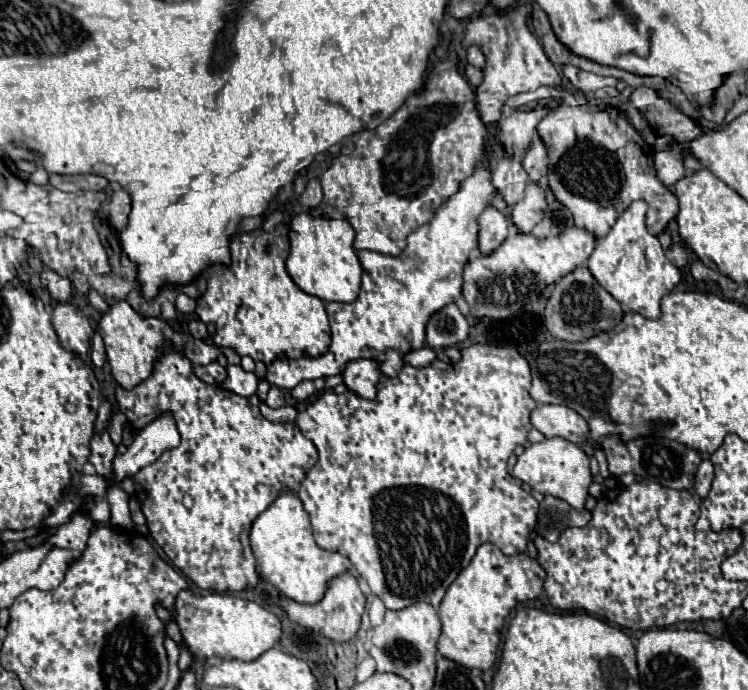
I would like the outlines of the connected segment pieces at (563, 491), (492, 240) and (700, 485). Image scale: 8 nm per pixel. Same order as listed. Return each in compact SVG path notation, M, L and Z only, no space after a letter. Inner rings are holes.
M549 438L539 444L531 444L525 448L525 452L517 458L517 464L513 468L513 474L529 484L533 490L541 494L551 494L555 498L565 500L575 510L585 508L585 500L589 496L589 484L593 482L591 470L589 470L589 456L583 452L579 444L573 444L563 438Z
M487 206L481 216L479 216L479 238L477 238L477 246L481 256L489 256L495 248L499 248L499 244L503 244L503 240L507 238L511 228L511 222L493 206Z
M703 460L697 474L695 474L695 494L699 498L705 498L709 494L711 482L713 482L713 464L709 460Z

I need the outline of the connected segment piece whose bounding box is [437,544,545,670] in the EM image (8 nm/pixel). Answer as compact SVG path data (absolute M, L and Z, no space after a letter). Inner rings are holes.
M481 544L471 564L459 572L439 604L441 636L437 640L437 650L445 658L455 660L465 668L491 668L497 658L499 632L505 618L517 606L517 602L537 598L543 590L543 582L545 570L537 560L529 558L527 554L505 556L493 544Z

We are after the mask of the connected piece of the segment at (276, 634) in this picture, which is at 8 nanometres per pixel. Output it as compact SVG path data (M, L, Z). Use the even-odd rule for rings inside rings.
M183 590L175 602L177 624L183 634L185 646L197 658L237 658L237 660L255 660L281 638L279 618L265 610L263 606L227 594L207 594L197 596L193 590Z

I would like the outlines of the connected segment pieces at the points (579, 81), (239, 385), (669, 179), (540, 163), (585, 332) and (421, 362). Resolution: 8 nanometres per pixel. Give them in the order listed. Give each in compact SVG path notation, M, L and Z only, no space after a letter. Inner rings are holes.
M563 66L563 76L567 76L569 82L583 94L589 94L589 92L595 92L599 88L617 84L615 78L603 78L603 76L595 76L589 72L577 72L575 66Z
M227 366L227 380L221 384L223 388L239 394L239 396L253 396L257 392L259 380L253 372L245 372L241 366Z
M673 150L655 152L655 168L657 168L659 180L665 186L673 186L677 180L681 180L685 176L683 156L679 152L673 152Z
M535 136L535 140L531 142L531 148L527 150L521 164L523 164L525 172L529 174L531 182L537 182L539 178L543 178L547 174L547 150L539 136Z
M579 266L571 274L563 276L555 284L555 288L547 300L547 306L545 306L547 330L555 338L561 338L567 342L581 342L597 332L611 330L613 326L617 326L621 316L623 316L623 310L621 310L619 302L605 288L601 288L601 284L591 276L587 266Z
M419 348L419 350L413 350L405 356L405 362L415 366L415 368L425 368L427 364L431 364L435 360L435 352L431 348Z

